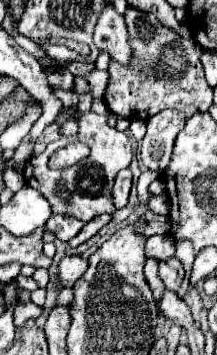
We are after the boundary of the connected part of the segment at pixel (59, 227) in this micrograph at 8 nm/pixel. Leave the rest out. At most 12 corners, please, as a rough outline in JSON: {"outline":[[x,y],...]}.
{"outline":[[51,216],[47,230],[69,242],[83,228],[81,220]]}

